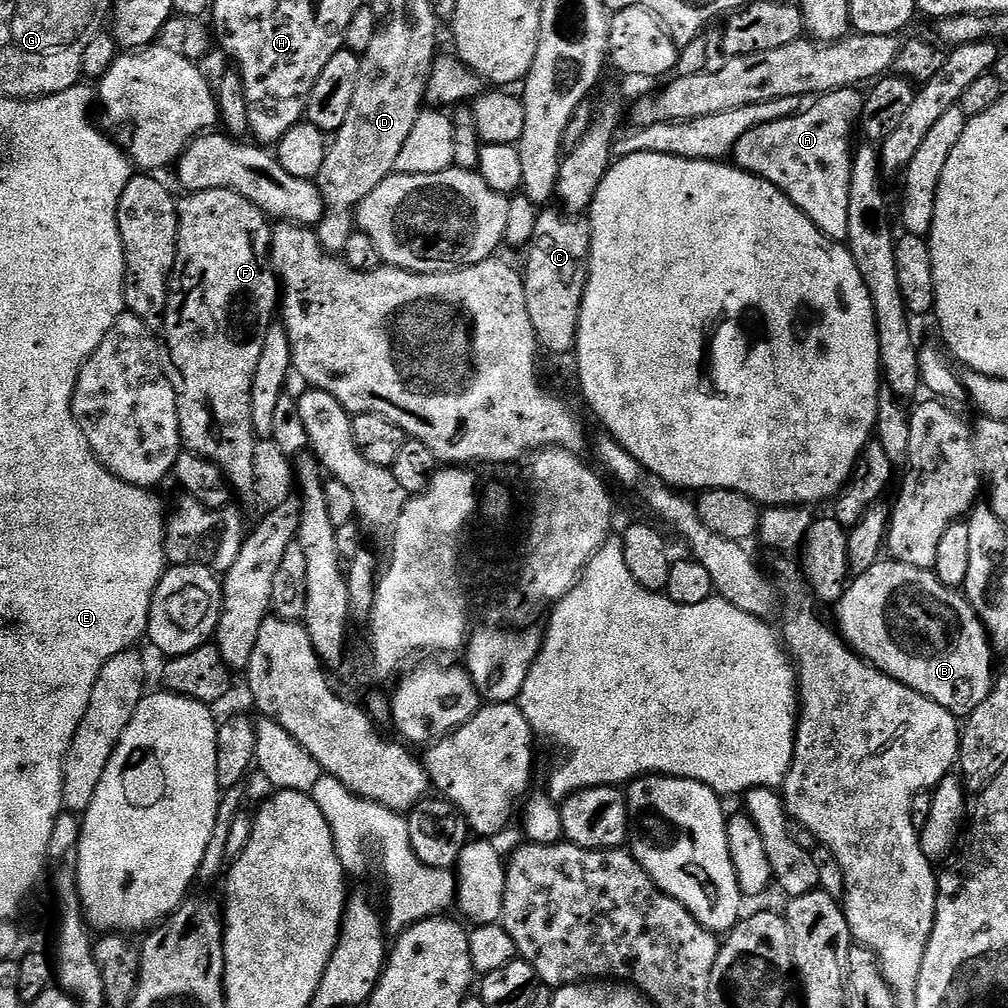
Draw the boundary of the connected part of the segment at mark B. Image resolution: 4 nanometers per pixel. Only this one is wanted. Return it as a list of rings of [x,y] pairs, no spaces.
[[[882,558],[866,574],[855,577],[845,588],[842,598],[834,606],[835,627],[845,644],[873,664],[879,672],[910,686],[918,694],[938,702],[957,718],[967,718],[990,694],[994,683],[992,656],[994,649],[988,632],[978,614],[968,605],[957,589],[948,588],[939,581],[934,571],[906,566],[891,558]]]

